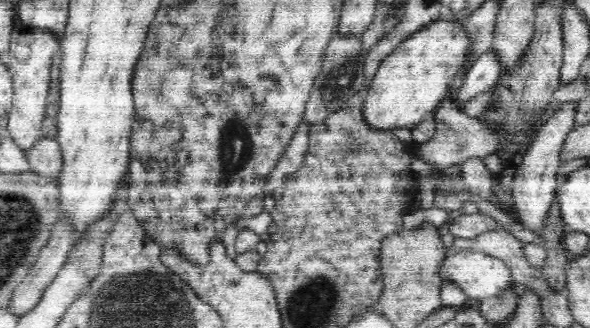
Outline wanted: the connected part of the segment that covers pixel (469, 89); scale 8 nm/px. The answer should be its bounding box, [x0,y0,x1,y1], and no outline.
[453,50,502,103]

